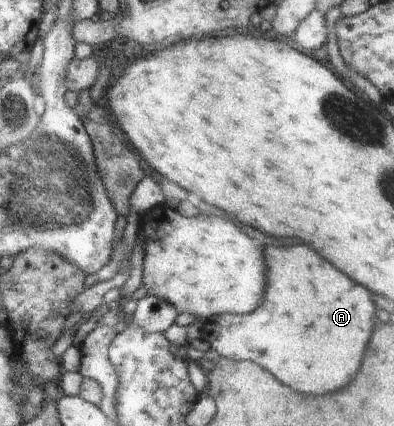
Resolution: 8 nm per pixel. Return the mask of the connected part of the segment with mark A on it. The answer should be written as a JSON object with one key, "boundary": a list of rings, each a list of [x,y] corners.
{"boundary":[[[292,244],[282,248],[266,248],[268,284],[262,304],[246,314],[222,314],[205,320],[200,328],[199,338],[206,340],[219,356],[230,360],[252,360],[274,374],[282,384],[312,396],[322,396],[344,388],[360,370],[360,360],[370,342],[372,328],[376,324],[376,308],[370,292],[350,280],[346,274],[330,266],[314,250],[304,244]]]}

